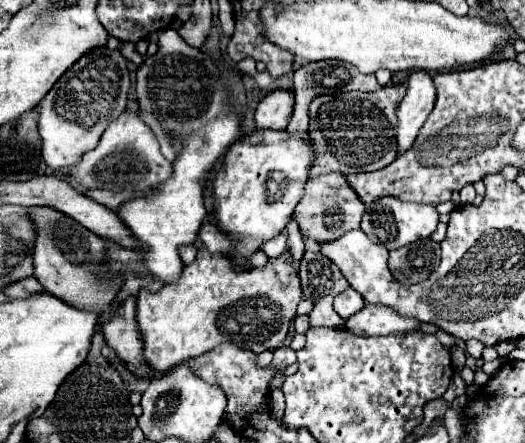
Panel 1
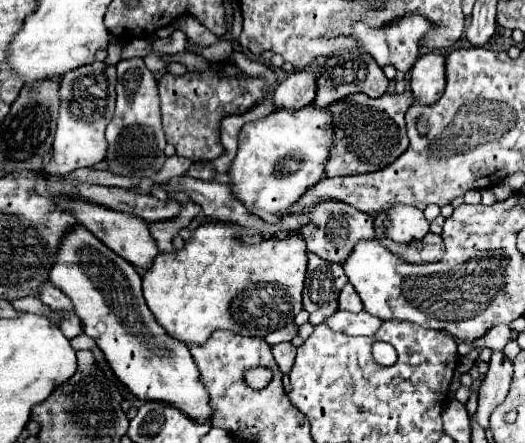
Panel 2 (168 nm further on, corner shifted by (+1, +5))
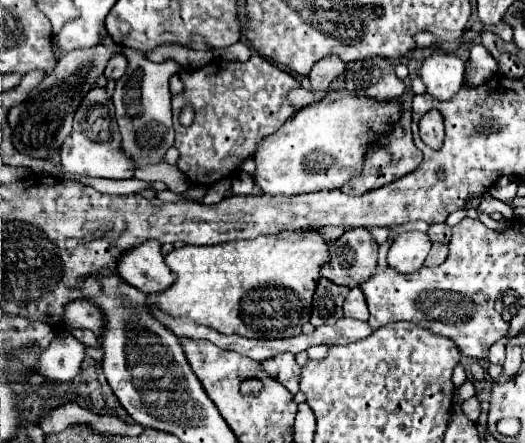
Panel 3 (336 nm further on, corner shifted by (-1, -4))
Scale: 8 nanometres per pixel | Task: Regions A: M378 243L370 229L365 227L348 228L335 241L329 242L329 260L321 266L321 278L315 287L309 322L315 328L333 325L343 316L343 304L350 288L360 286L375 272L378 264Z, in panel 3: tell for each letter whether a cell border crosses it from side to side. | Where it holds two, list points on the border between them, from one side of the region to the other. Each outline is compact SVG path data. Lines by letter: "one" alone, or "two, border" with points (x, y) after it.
A: two, border (321, 277), (323, 276), (349, 288)

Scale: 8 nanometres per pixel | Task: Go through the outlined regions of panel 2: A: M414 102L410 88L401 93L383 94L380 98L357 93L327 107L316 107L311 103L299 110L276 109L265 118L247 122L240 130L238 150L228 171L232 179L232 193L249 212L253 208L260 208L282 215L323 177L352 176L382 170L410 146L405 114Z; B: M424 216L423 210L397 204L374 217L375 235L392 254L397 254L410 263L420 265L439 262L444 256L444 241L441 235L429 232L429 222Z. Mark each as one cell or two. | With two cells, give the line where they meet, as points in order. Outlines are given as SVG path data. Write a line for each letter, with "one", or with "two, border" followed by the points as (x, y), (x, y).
A: two, border (327, 107), (331, 115), (334, 140), (325, 164), (325, 176)
B: two, border (429, 233), (420, 239), (407, 243), (397, 243), (384, 236), (380, 238)

